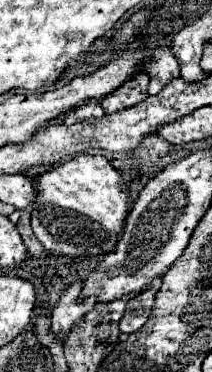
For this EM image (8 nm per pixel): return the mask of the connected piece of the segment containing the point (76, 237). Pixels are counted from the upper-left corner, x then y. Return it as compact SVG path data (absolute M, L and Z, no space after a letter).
M87 153L77 155L33 177L33 185L37 187L37 197L33 201L33 211L31 211L31 229L45 249L67 257L83 257L83 255L95 257L113 251L113 245L117 243L117 237L125 225L129 191L121 175L111 167L111 163L103 155L87 155Z

